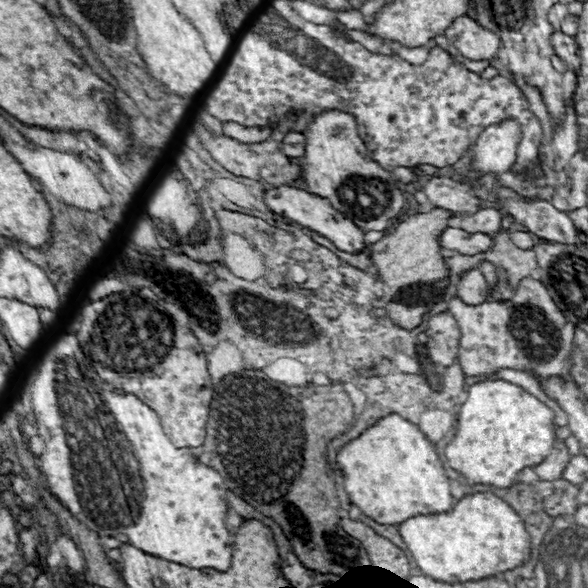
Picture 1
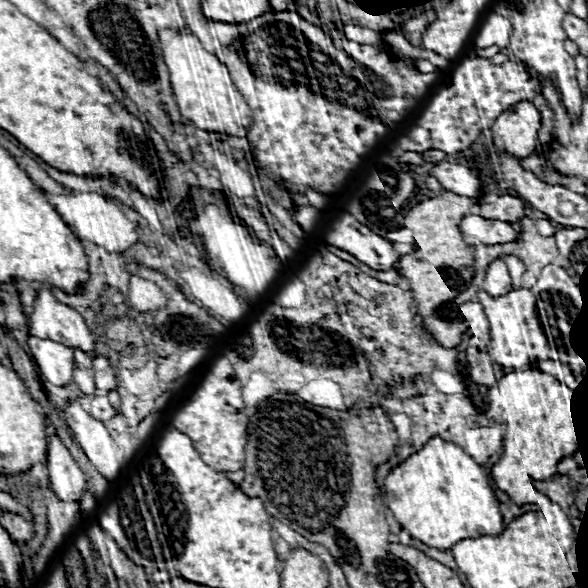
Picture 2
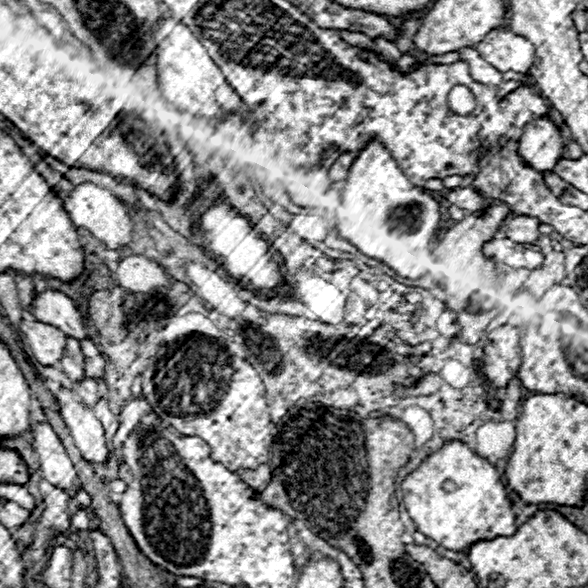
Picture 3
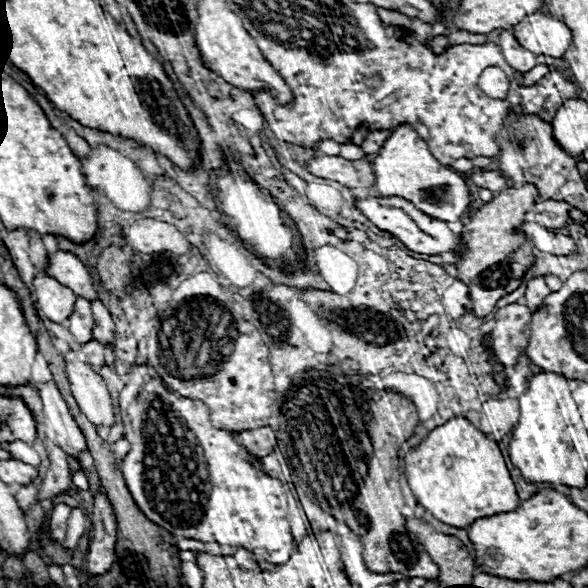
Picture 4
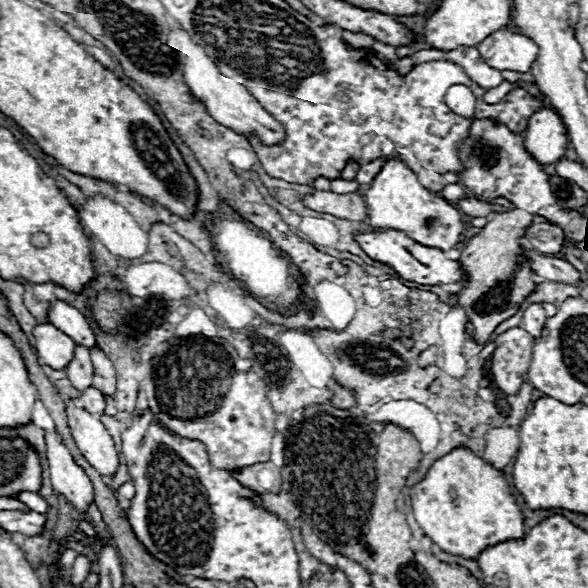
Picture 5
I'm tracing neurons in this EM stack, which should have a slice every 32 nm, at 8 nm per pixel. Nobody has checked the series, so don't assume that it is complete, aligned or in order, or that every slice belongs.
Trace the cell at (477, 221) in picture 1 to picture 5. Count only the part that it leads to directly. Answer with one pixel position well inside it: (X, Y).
(548, 239)

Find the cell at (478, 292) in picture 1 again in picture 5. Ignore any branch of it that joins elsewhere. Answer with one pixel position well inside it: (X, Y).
(532, 323)

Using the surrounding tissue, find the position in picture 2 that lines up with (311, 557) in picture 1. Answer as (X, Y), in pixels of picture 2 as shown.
(361, 582)

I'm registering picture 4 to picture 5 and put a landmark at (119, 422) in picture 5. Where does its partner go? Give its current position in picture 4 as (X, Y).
(120, 379)

